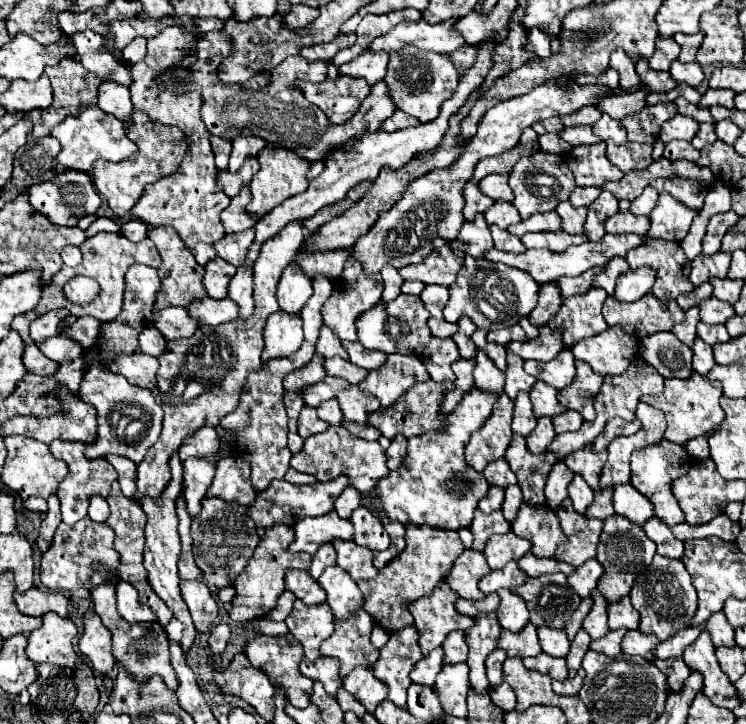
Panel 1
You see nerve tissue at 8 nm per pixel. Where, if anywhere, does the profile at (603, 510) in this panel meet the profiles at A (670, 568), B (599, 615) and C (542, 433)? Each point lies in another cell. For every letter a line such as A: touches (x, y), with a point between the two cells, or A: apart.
A: apart
B: apart
C: apart

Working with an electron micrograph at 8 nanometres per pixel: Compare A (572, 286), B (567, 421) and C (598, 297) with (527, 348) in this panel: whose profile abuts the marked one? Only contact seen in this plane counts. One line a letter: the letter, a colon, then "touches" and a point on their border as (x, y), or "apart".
A: apart
B: apart
C: touches (558, 334)

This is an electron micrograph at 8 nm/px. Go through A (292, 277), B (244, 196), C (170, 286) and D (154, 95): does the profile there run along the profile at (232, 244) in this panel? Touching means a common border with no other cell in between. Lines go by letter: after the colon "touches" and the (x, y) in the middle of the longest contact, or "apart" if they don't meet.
A: apart
B: touches (239, 231)
C: apart
D: touches (214, 245)

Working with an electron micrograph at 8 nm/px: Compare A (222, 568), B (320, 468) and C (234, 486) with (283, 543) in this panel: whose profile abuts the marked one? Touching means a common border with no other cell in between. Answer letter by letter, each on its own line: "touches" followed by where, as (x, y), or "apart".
A: touches (249, 559)
B: apart
C: apart

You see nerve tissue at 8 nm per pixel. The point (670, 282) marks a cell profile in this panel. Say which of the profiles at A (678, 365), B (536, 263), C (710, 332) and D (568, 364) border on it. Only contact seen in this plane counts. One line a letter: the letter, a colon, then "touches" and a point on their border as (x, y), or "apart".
A: apart
B: touches (637, 247)
C: apart
D: apart

